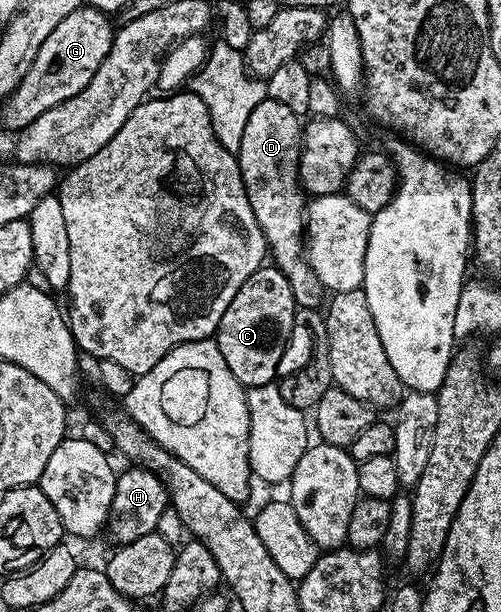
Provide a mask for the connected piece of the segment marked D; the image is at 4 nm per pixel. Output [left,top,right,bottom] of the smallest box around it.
[236,97,324,309]

